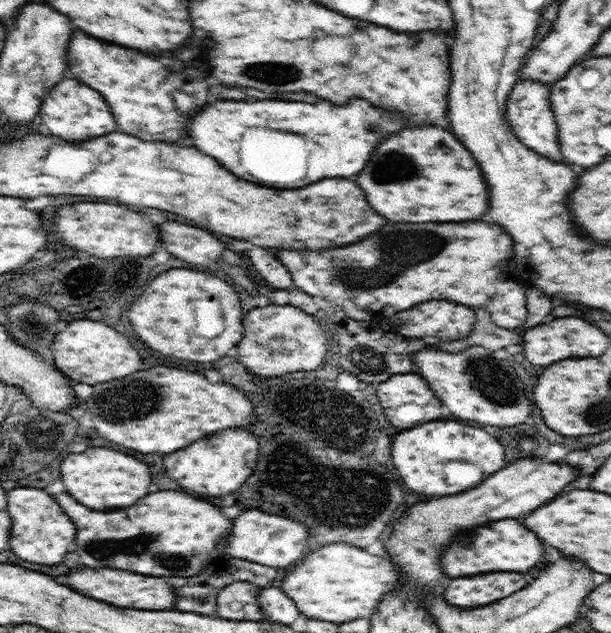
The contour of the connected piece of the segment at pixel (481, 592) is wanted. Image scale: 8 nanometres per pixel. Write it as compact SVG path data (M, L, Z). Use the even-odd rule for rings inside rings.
M489 572L483 576L451 580L443 596L449 604L459 608L475 608L511 596L525 586L527 580L519 572Z

